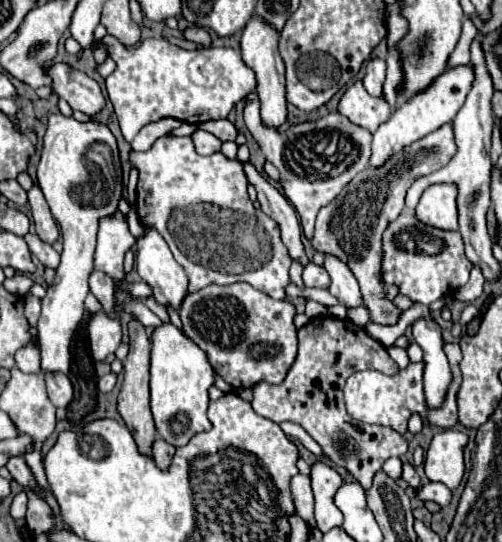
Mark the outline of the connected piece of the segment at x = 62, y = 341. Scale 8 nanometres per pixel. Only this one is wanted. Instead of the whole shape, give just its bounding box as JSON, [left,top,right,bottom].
[37,112,123,374]

